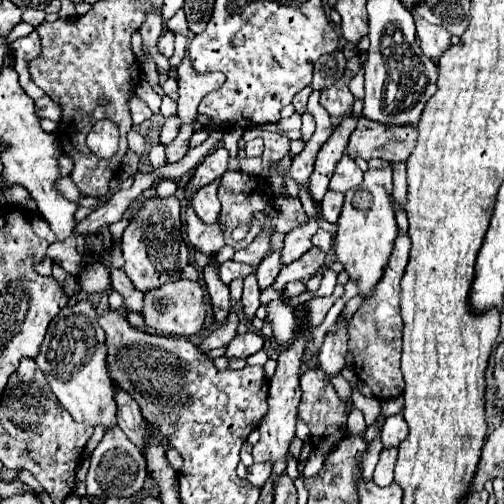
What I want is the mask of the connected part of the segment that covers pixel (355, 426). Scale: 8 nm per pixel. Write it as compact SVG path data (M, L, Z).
M353 407L347 420L347 433L359 434L365 431L366 428L367 428L367 425L362 412L356 407Z

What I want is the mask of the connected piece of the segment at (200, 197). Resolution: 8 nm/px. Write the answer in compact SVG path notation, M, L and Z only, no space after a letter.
M215 180L209 186L199 188L199 192L195 192L195 196L191 196L191 206L195 208L197 216L205 224L217 222L219 212L221 212L221 204L219 204L219 198L217 198L217 186L219 186L219 180Z

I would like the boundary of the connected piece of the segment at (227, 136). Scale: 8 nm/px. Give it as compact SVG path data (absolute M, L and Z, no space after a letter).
M236 127L226 130L222 139L223 146L229 150L230 158L228 164L228 170L237 170L239 169L239 162L237 160L238 154L238 141L242 137L244 128Z

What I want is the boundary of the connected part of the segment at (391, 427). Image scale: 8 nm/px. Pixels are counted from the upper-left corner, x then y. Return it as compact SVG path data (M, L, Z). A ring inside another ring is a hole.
M401 414L391 416L385 420L383 424L383 432L381 432L381 442L383 448L397 448L405 438L407 438L407 422Z

